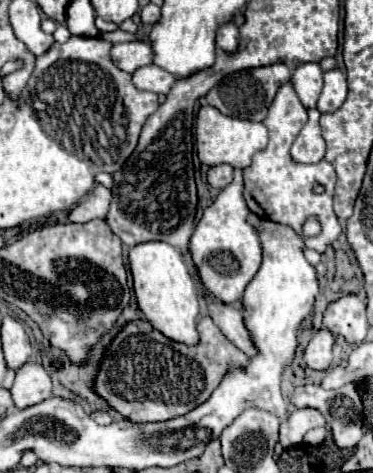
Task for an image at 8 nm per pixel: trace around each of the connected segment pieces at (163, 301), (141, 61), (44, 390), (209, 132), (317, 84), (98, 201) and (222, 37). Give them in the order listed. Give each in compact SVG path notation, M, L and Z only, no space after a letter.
M146 242L146 244L134 246L130 250L128 258L130 258L132 276L134 276L134 294L136 294L138 306L144 312L146 320L156 330L160 330L166 338L170 338L174 342L188 344L188 346L196 346L200 342L200 336L198 336L198 330L196 330L196 322L198 322L198 294L196 294L194 280L192 280L186 264L182 260L182 254L174 246L170 246L166 242Z
M132 40L132 42L114 44L110 50L110 58L124 72L134 72L140 66L152 64L152 50L150 50L150 44Z
M26 362L16 372L16 380L10 392L12 392L14 406L18 410L24 410L28 406L34 406L38 402L52 398L52 380L48 372L42 368L42 364Z
M202 106L198 112L198 126L196 126L196 148L198 158L206 166L230 164L232 168L248 168L252 164L252 156L264 150L268 144L268 130L262 122L238 120L220 114L212 106Z
M314 62L308 64L300 64L294 74L292 74L292 86L300 98L300 102L304 104L306 110L316 108L318 96L322 92L322 68Z
M96 186L84 202L80 202L72 212L70 212L70 222L90 222L94 218L106 218L108 206L110 206L110 190L104 186Z
M228 22L228 24L218 28L216 44L226 52L236 52L236 48L238 48L238 28L236 28L234 22Z

